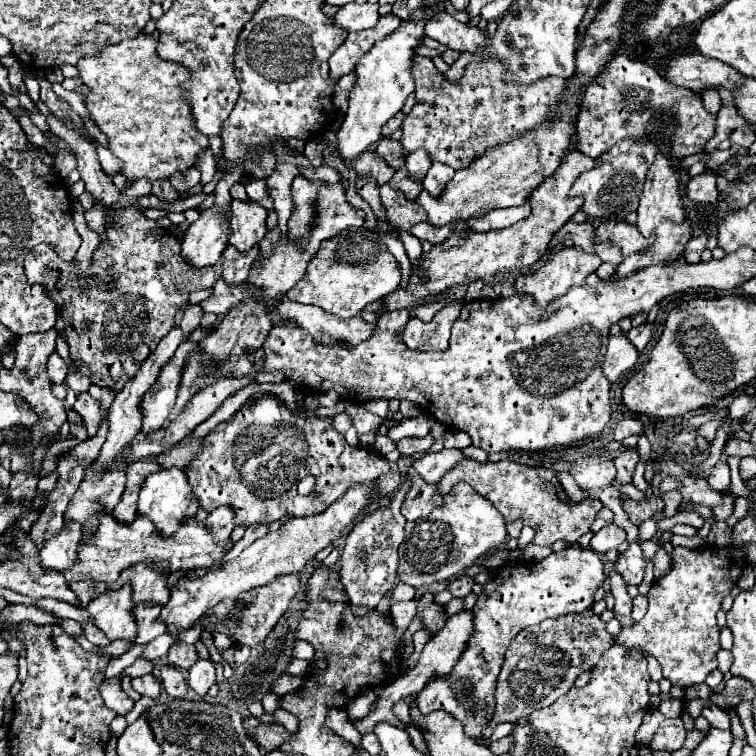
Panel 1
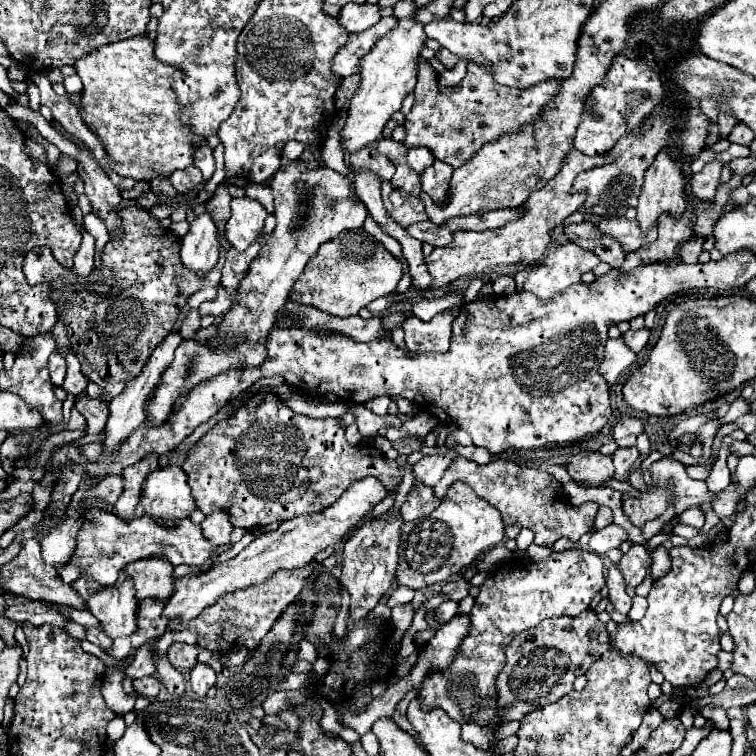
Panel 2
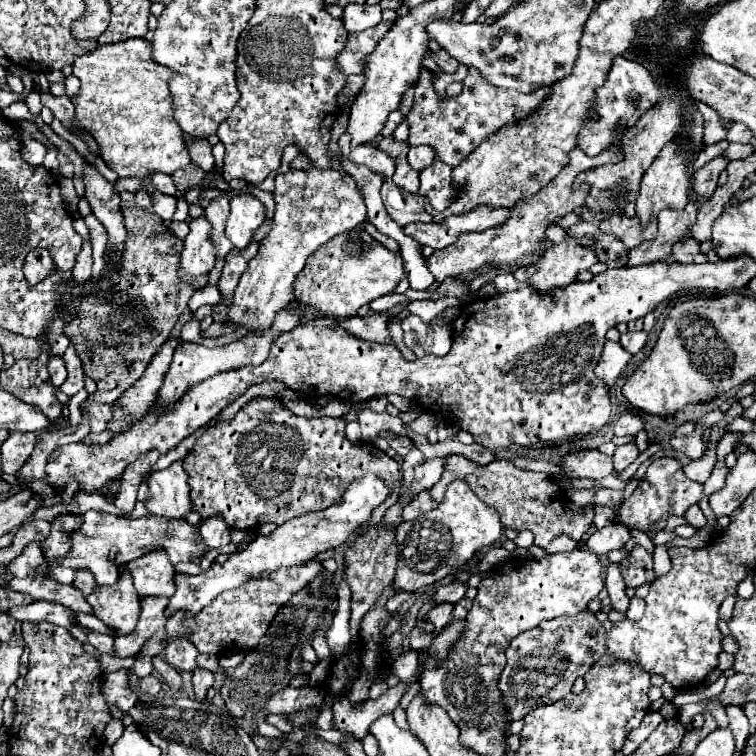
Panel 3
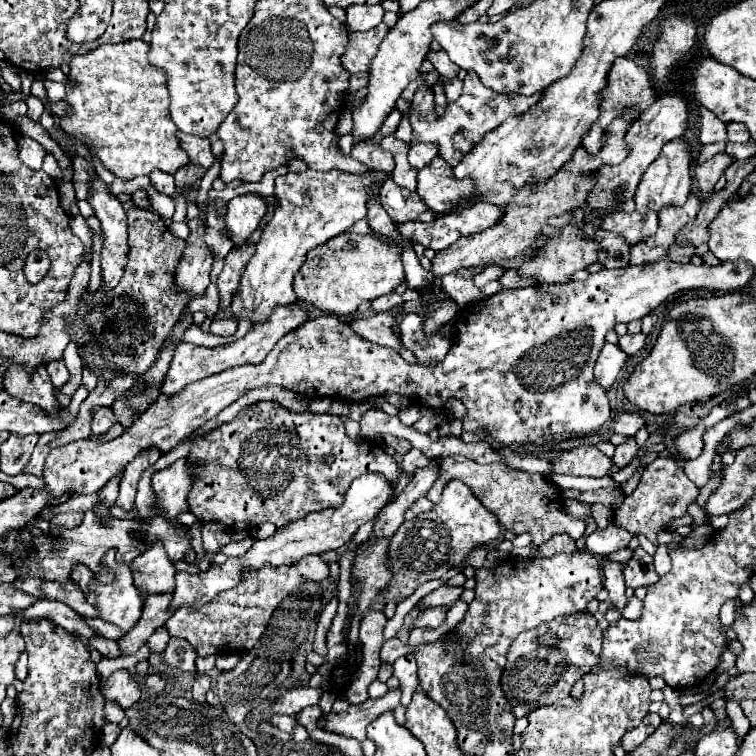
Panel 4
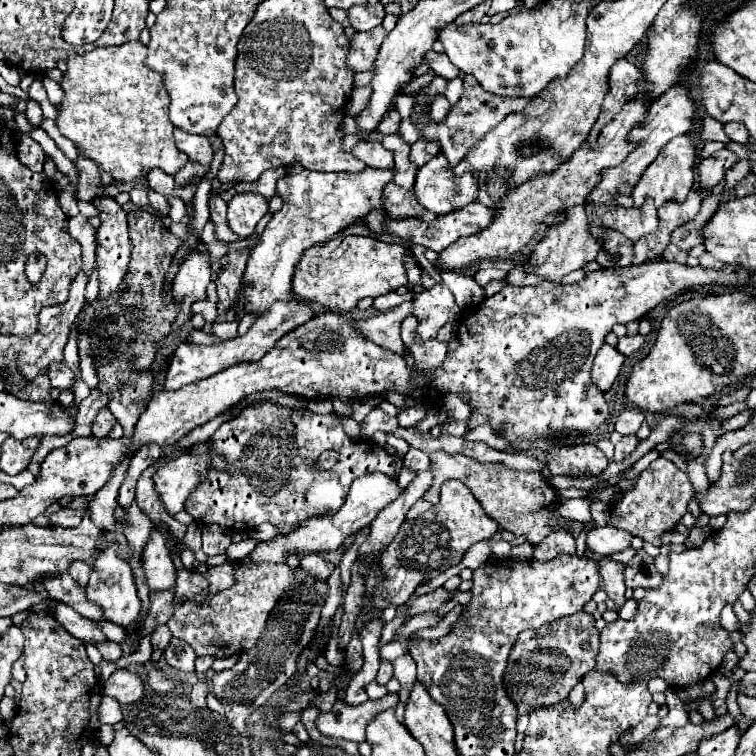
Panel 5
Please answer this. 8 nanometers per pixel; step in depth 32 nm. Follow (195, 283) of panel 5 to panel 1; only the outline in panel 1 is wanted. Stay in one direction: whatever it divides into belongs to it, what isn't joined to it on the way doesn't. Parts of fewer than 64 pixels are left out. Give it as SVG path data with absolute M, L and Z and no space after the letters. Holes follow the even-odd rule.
M212 206L190 224L182 238L182 258L192 268L214 266L228 242L230 214L222 214L218 206Z

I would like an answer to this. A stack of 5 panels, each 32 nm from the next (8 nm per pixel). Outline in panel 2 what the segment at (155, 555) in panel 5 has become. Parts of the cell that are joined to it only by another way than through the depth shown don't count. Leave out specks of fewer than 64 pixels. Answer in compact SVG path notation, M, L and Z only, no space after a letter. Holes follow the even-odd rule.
M150 556L136 560L120 572L120 580L132 578L136 588L136 598L156 598L156 600L168 600L174 592L174 580L172 580L172 564L164 556Z

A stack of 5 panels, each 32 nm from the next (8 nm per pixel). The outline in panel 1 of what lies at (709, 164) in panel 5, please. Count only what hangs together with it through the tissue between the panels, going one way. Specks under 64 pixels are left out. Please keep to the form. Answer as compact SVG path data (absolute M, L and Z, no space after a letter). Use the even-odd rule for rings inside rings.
M720 166L714 168L704 168L702 174L694 176L688 186L686 186L686 196L692 204L718 204L718 188L716 188L716 178L718 178Z

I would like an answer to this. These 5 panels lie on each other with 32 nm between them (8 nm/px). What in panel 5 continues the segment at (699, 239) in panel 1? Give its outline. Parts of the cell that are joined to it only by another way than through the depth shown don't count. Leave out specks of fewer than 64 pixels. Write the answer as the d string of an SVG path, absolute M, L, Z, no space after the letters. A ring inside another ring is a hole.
M668 244L666 248L664 248L664 252L662 252L662 260L666 260L666 262L676 262L676 264L684 264L684 260L686 260L686 252L684 250L680 250L680 248L676 248L674 244Z

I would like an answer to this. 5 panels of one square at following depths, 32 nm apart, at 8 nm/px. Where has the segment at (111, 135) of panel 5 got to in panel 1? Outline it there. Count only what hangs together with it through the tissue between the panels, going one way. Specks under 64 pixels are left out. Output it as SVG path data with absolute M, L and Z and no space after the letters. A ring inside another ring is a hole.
M140 34L76 64L88 88L84 98L88 114L106 134L108 150L122 160L120 174L130 180L168 180L174 172L186 172L196 154L208 148L208 138L192 128L188 104L180 96L180 82L188 80L188 70L180 64L158 60L156 44L158 38Z

